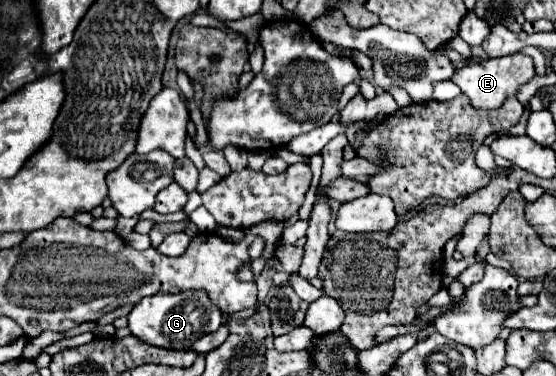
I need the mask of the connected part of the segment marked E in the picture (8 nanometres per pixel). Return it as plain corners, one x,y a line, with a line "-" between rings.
516,51
506,57
498,59
486,59
482,63
470,63
462,71
456,71
452,75
452,81
462,89
462,93
472,101
476,109
496,109
500,107
508,97
516,97
518,89
526,85
534,77
534,65
532,57

